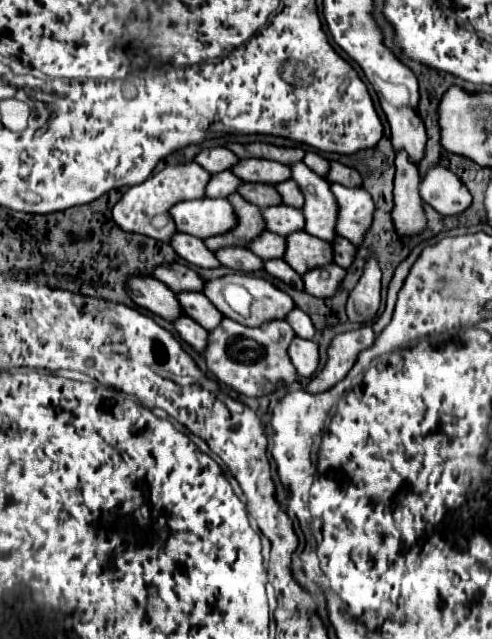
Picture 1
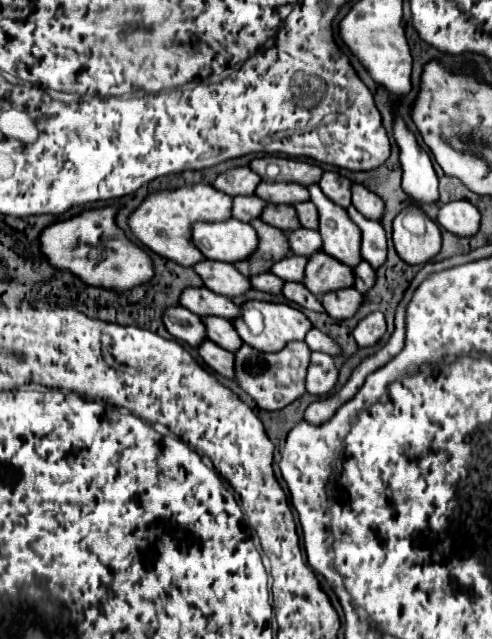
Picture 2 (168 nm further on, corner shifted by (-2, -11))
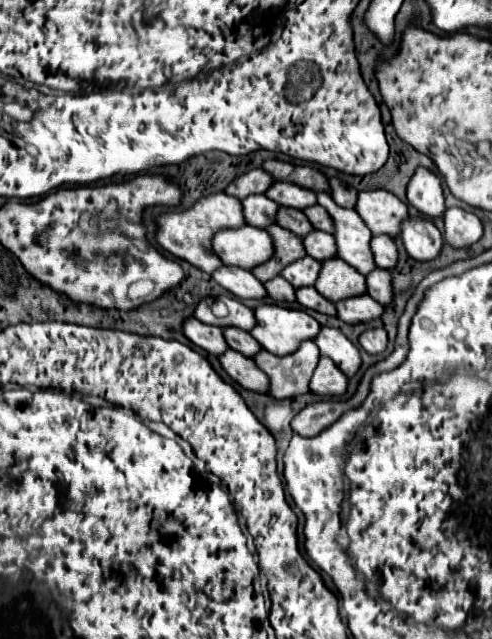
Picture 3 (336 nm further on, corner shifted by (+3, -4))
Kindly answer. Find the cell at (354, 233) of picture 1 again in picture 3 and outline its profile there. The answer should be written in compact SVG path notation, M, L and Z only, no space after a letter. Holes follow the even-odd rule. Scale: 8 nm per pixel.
M373 237L371 249L375 255L375 263L381 269L395 269L397 267L397 245L391 237Z

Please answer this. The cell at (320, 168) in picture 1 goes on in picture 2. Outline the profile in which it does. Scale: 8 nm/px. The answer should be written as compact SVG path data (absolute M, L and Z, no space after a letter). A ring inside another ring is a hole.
M324 172L318 186L322 188L322 192L336 204L340 204L342 208L350 206L350 186L352 182L336 172Z

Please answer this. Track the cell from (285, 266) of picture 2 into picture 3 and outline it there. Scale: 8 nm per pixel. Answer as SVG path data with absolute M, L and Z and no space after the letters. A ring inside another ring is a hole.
M303 257L291 265L287 265L281 273L281 277L285 277L295 289L299 287L313 287L319 275L319 261L311 259L311 257Z

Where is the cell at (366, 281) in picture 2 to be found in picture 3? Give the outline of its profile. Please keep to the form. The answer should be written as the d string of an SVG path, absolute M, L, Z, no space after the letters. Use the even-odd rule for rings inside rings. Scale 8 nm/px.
M375 269L373 273L367 275L367 293L385 307L393 303L391 279L393 279L391 271L385 271L385 269Z

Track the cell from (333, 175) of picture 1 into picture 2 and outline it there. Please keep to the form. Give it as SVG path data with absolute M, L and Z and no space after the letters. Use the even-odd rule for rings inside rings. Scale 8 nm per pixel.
M352 184L352 204L366 218L372 218L372 220L380 220L382 218L384 202L374 192L364 188L362 184Z

